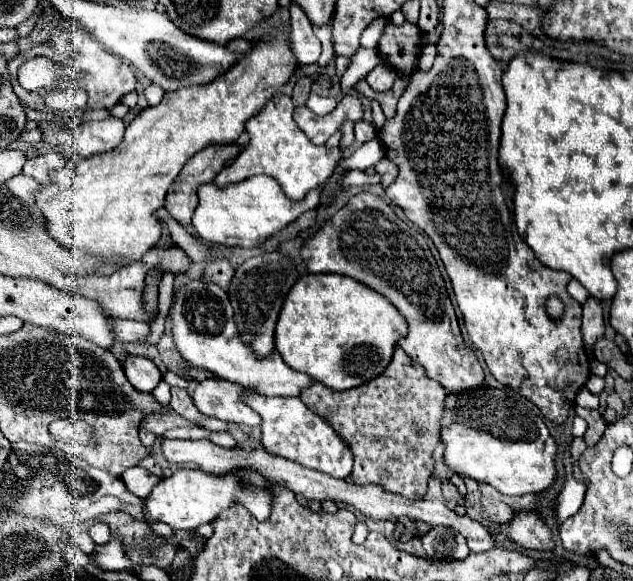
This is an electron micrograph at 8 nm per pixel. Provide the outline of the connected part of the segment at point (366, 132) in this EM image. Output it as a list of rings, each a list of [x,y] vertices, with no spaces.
[[[365,120],[357,122],[357,126],[355,126],[355,140],[363,144],[363,142],[369,142],[369,140],[373,140],[373,138],[377,138],[375,126],[373,126],[371,122],[365,122]]]

